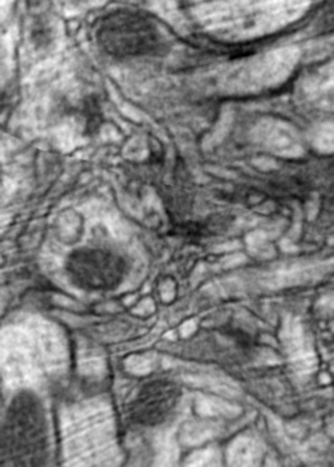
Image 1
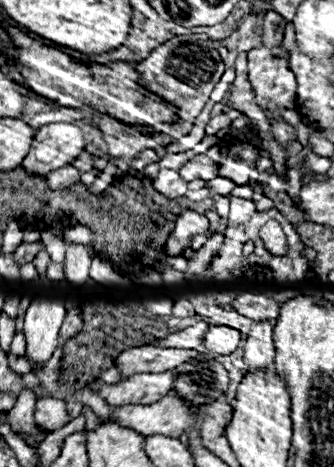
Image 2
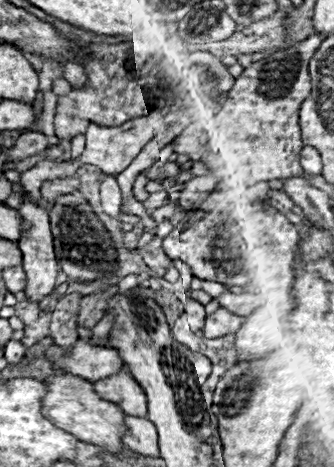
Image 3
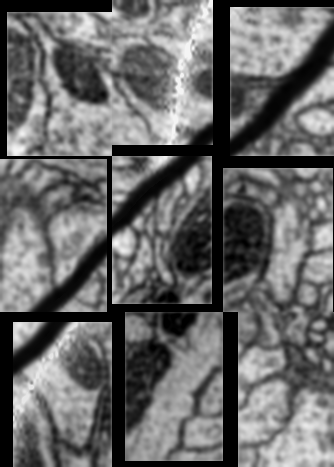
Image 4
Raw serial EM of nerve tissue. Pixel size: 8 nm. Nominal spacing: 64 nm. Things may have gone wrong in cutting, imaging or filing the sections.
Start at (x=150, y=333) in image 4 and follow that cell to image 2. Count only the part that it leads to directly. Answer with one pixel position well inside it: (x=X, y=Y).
(x=222, y=340)

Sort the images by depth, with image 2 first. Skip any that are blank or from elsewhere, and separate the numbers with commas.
2, 1, 3, 4

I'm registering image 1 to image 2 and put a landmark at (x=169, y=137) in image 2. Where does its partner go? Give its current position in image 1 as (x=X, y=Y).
(x=140, y=108)

